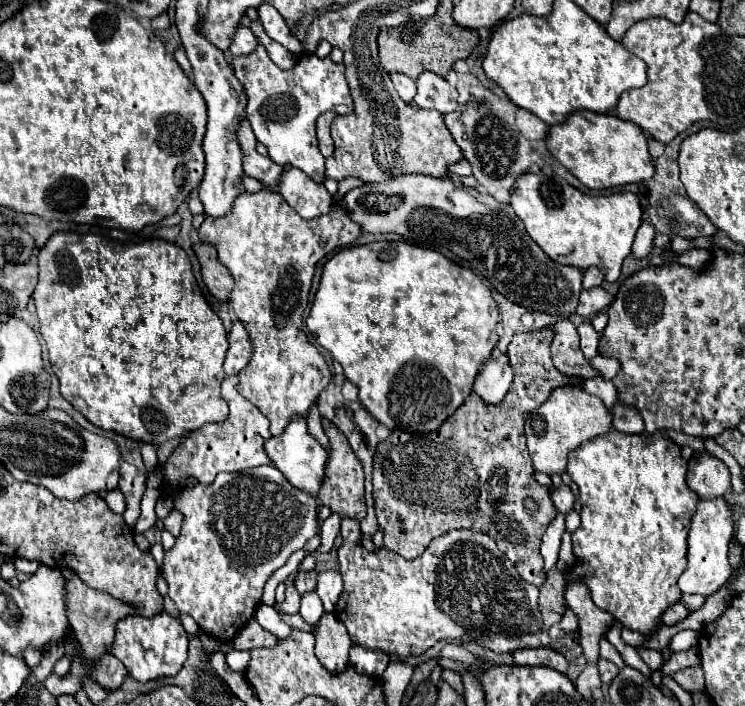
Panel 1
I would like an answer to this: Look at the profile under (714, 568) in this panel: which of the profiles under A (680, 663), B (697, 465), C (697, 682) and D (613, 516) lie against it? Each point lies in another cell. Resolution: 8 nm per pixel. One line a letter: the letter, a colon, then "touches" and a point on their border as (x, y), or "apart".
A: apart
B: touches (712, 498)
C: apart
D: touches (686, 549)

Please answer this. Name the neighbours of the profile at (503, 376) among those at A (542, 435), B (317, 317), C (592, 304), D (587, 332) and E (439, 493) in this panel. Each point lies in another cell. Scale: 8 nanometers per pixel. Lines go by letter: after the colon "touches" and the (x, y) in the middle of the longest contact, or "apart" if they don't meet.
A: apart
B: touches (475, 376)
C: apart
D: apart
E: touches (506, 391)

